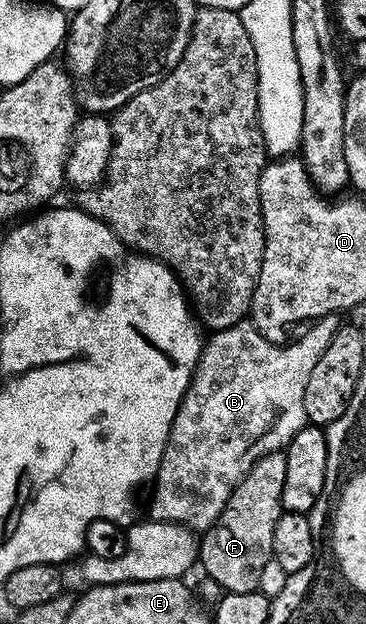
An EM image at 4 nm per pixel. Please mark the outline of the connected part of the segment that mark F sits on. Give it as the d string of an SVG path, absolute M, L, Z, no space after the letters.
M281 450L268 452L252 464L248 476L228 496L218 519L201 535L198 543L198 562L206 569L205 577L215 582L219 591L252 592L259 589L262 569L271 565L272 536L276 532L276 520L284 513L282 497L284 480L288 473L288 460Z

